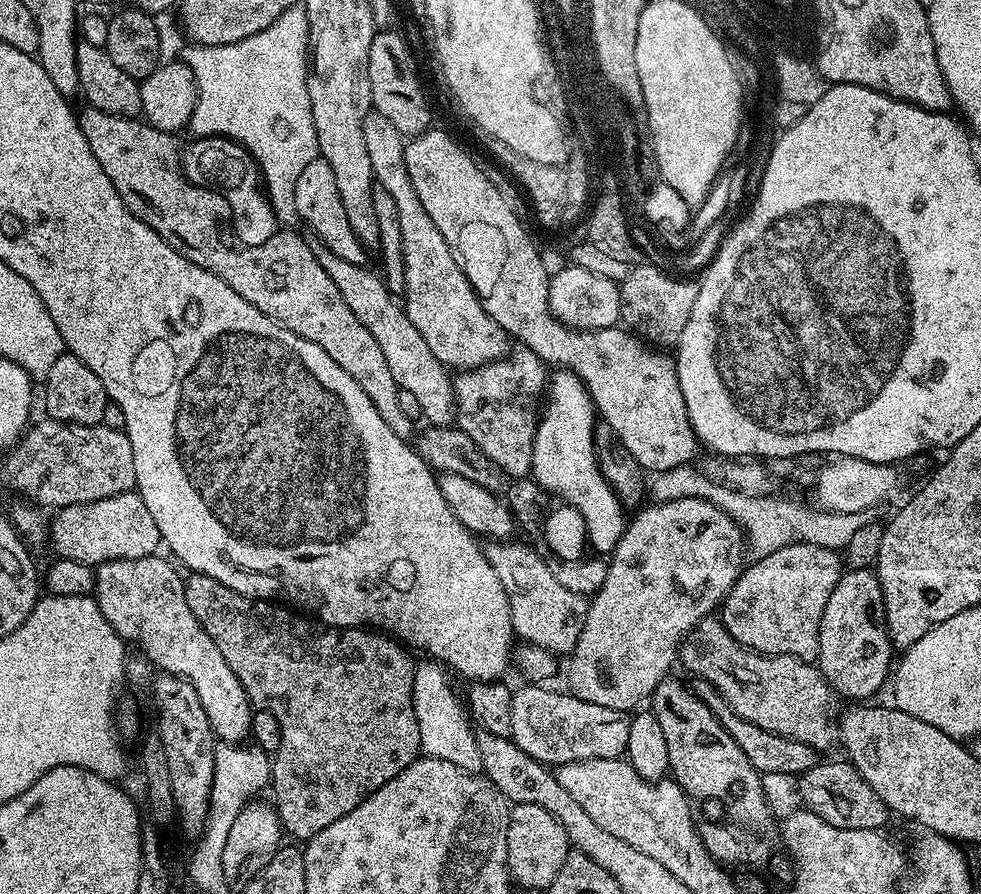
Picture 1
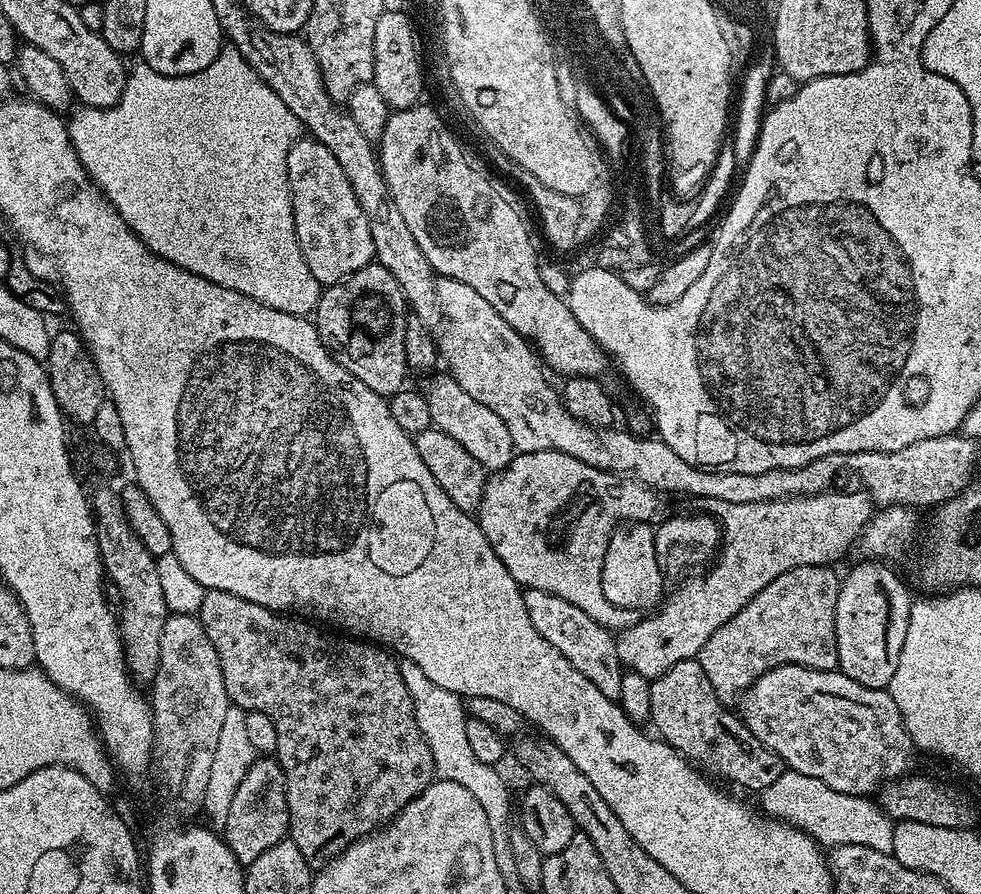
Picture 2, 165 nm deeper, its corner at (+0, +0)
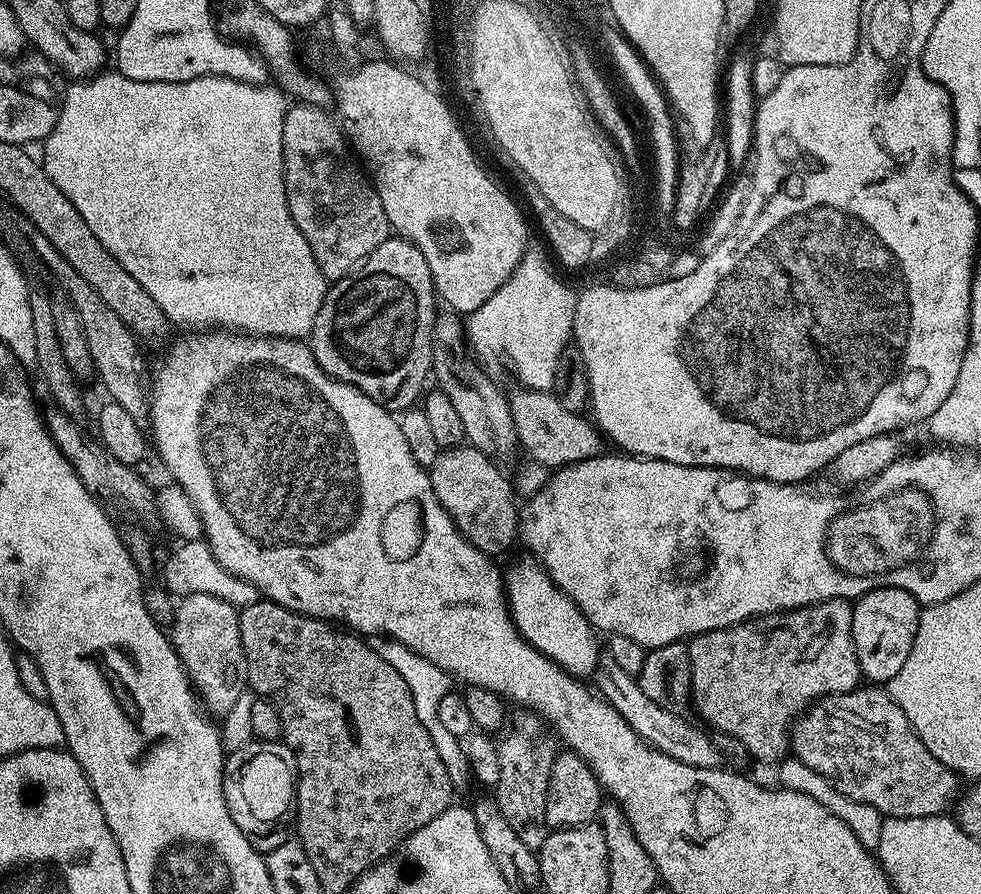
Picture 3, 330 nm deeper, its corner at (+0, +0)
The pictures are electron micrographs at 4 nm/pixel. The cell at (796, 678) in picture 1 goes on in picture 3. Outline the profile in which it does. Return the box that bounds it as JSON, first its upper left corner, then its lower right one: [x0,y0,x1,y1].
[790,686,962,818]

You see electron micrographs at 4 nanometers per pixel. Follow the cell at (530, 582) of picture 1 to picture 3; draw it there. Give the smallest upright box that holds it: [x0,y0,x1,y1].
[594,654,722,768]

